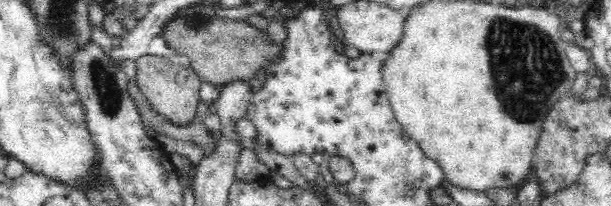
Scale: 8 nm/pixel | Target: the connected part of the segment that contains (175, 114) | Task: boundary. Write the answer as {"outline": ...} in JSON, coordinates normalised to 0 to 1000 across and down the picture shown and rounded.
{"outline":[[[234,267],[223,296],[223,403],[231,422],[250,529],[283,612],[303,621],[322,592],[326,417],[331,388],[313,325],[286,311],[280,282],[260,267]]]}

